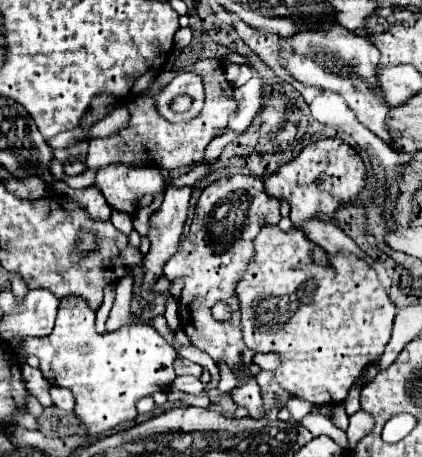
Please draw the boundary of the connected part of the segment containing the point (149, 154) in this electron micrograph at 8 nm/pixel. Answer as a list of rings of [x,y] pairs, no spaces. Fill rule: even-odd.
[[[204,58],[204,60],[198,60],[196,64],[186,66],[184,70],[161,72],[154,79],[150,94],[133,98],[127,104],[127,108],[130,110],[130,122],[126,128],[120,131],[120,134],[112,136],[112,140],[110,140],[112,146],[100,148],[100,146],[104,146],[102,138],[90,140],[88,150],[98,150],[98,152],[88,152],[88,158],[86,158],[88,168],[96,170],[96,168],[102,168],[108,164],[140,164],[140,166],[156,166],[160,170],[169,171],[174,168],[182,168],[182,166],[200,164],[204,160],[204,152],[206,152],[206,146],[210,144],[210,140],[228,126],[228,118],[232,116],[232,112],[236,112],[236,100],[234,100],[234,88],[224,78],[224,68],[220,66],[220,62],[216,62],[216,58],[212,58],[212,60]],[[184,71],[195,72],[204,80],[206,104],[204,104],[202,112],[196,116],[196,120],[186,122],[186,124],[170,124],[164,118],[160,118],[155,101],[151,97],[158,94],[174,77]]]

